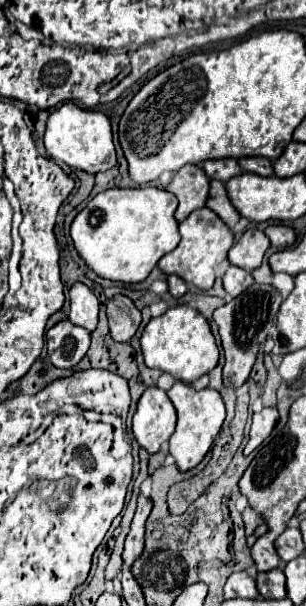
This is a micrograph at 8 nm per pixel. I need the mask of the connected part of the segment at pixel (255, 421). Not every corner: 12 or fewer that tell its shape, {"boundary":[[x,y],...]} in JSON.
{"boundary":[[276,408],[252,414],[250,440],[244,454],[250,454],[272,432],[278,422]]}

